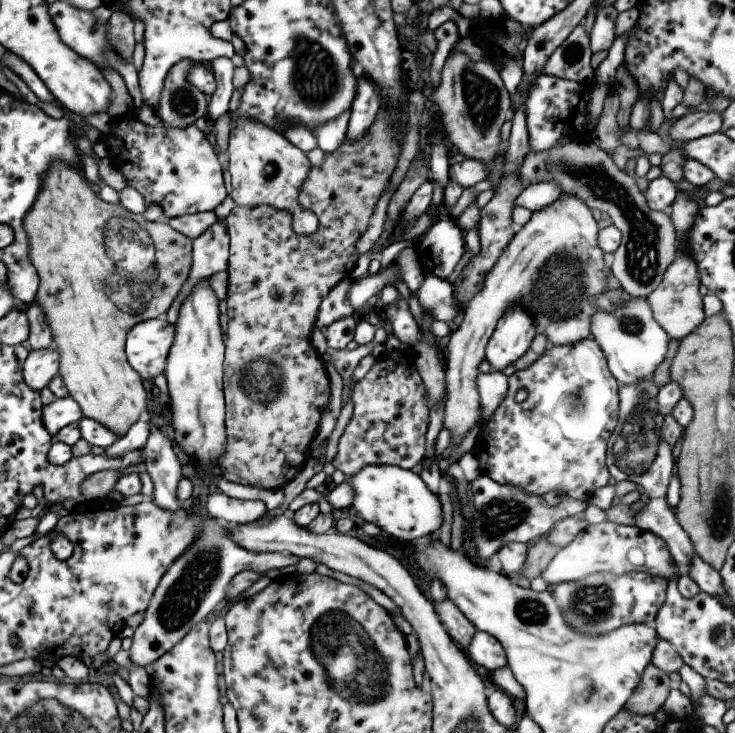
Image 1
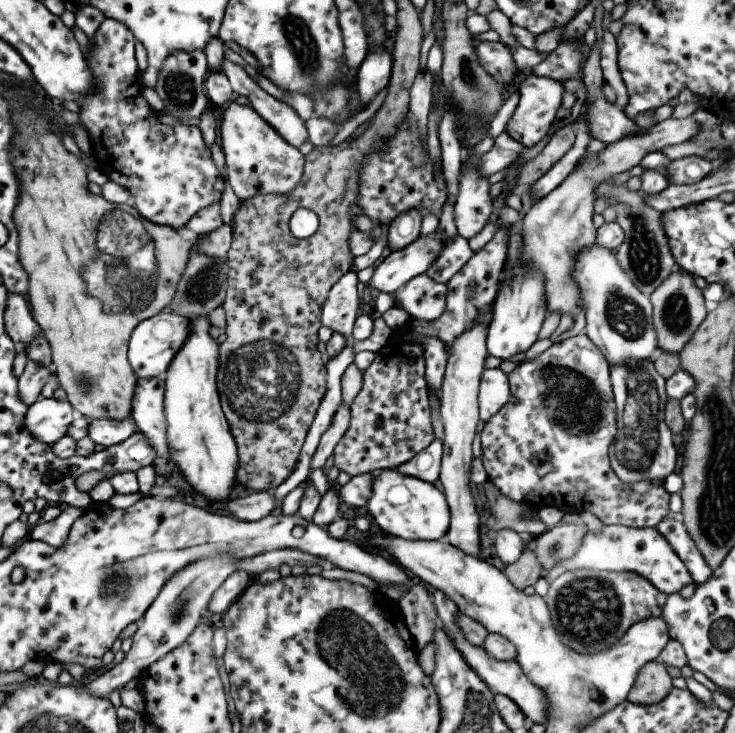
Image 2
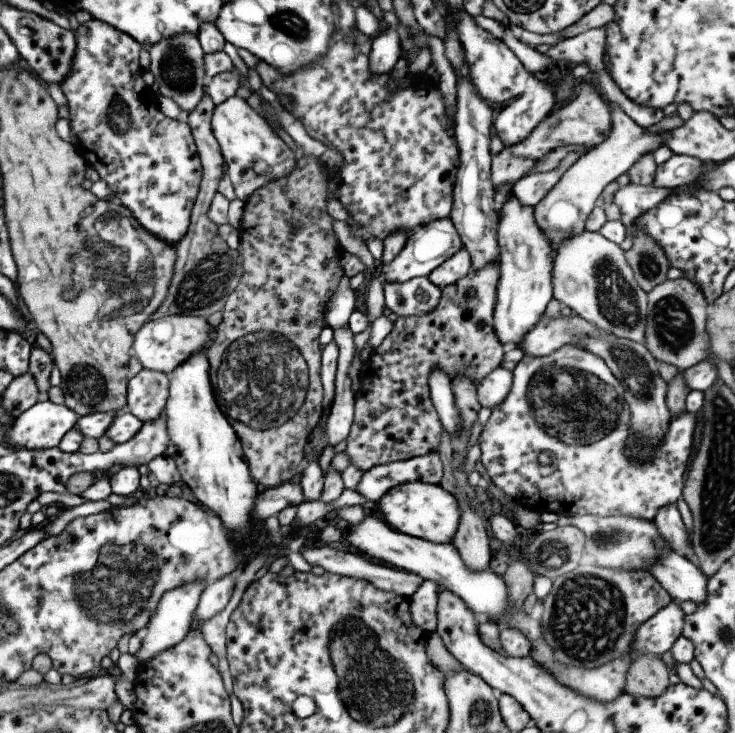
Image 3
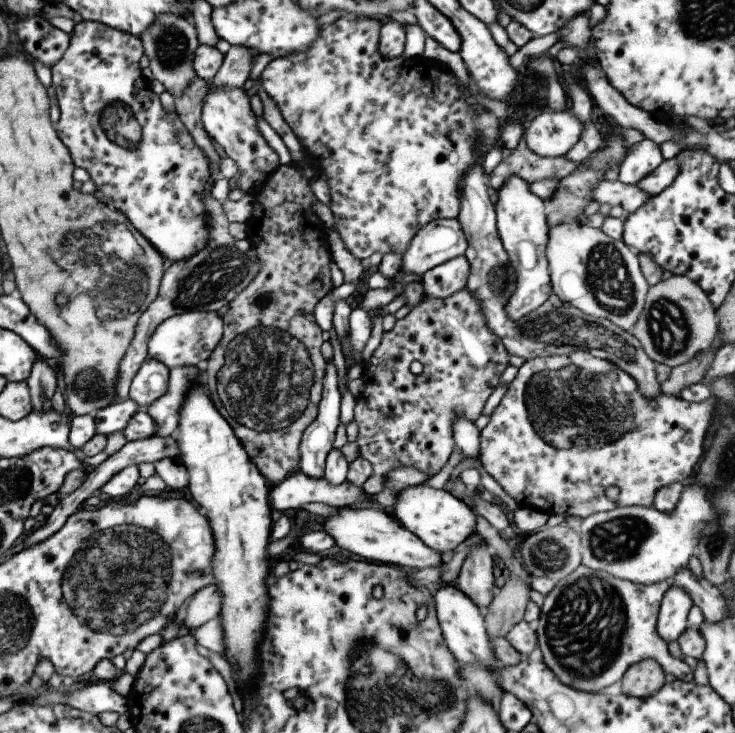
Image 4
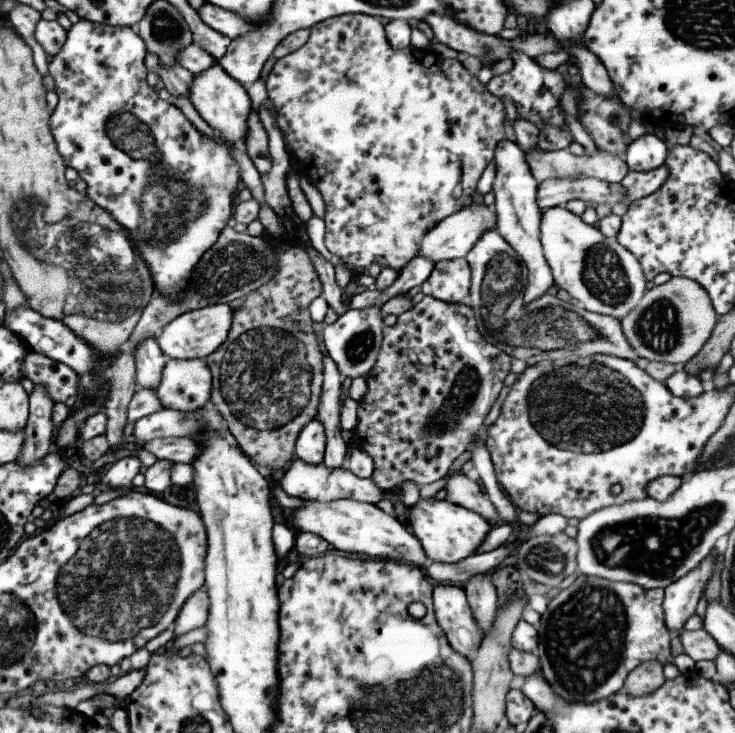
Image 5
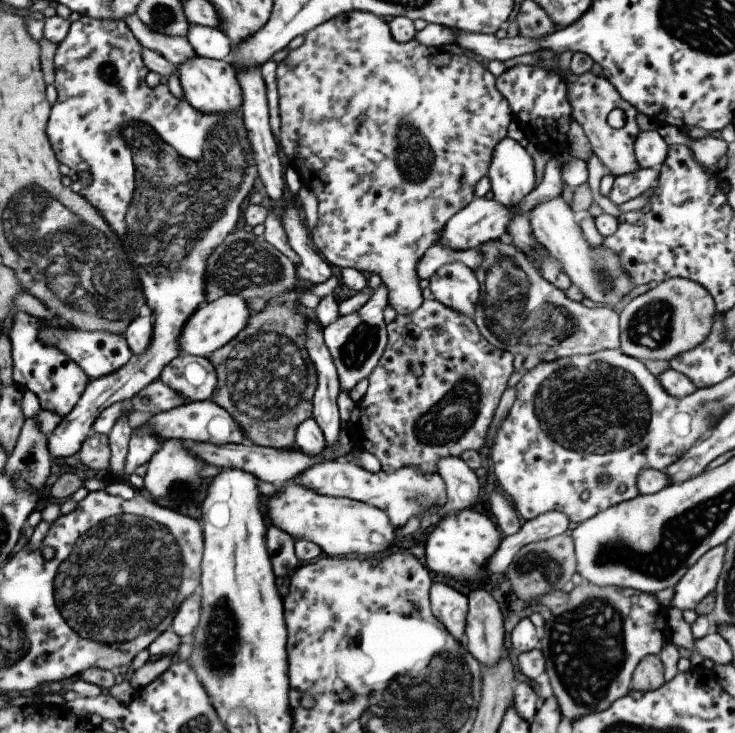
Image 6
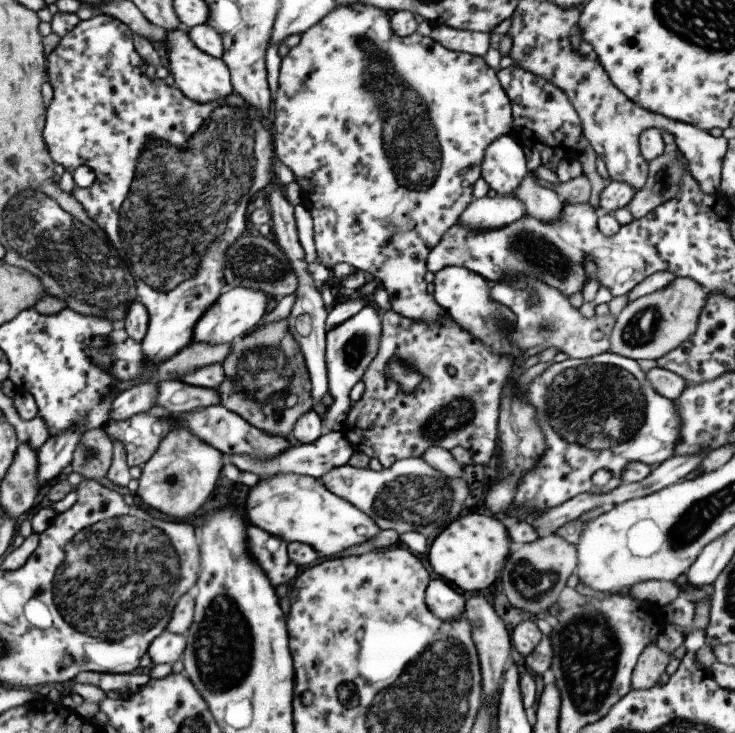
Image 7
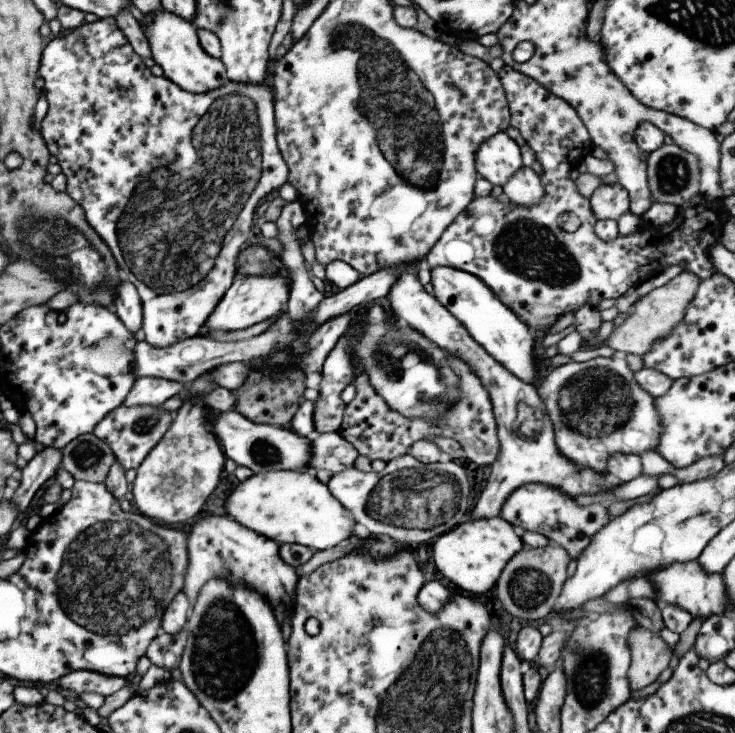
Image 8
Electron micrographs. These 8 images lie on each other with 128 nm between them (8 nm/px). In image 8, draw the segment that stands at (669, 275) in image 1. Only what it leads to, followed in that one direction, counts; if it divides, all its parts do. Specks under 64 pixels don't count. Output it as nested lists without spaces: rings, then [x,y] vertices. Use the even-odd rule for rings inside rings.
[[[683,269],[679,274],[671,278],[666,284],[657,287],[634,302],[635,311],[625,318],[620,326],[615,326],[605,345],[613,351],[621,354],[634,354],[641,356],[654,343],[654,340],[662,339],[683,318],[687,304],[694,297],[699,278],[691,271]]]

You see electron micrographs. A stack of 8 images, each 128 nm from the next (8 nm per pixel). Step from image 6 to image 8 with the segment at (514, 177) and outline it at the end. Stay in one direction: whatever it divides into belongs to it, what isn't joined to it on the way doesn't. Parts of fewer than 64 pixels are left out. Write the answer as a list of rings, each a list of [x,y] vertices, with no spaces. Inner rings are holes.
[[[501,131],[483,140],[474,154],[477,174],[492,186],[503,186],[521,167],[520,142],[512,132]]]

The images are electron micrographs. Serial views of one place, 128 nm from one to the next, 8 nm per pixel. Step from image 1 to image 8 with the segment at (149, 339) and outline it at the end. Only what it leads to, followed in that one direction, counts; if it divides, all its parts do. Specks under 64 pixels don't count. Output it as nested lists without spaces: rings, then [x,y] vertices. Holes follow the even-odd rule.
[[[277,268],[274,275],[247,275],[239,280],[232,280],[222,299],[215,305],[203,324],[207,329],[216,331],[236,331],[259,324],[268,318],[275,317],[286,308],[290,284],[285,273]]]

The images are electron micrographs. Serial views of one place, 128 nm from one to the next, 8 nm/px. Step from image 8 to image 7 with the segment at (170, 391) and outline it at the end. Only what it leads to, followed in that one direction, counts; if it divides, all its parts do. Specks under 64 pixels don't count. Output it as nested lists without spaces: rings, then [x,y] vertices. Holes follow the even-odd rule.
[[[147,380],[147,382],[133,384],[125,392],[121,392],[116,398],[113,398],[109,412],[105,416],[105,424],[125,420],[129,416],[146,412],[153,407],[155,405],[155,390],[157,390],[155,383]]]

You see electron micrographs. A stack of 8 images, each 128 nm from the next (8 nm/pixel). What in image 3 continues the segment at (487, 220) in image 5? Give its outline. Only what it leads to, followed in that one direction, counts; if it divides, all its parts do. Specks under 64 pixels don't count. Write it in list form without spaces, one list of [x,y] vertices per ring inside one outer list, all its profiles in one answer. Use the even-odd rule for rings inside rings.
[[[450,217],[435,219],[422,225],[417,232],[411,232],[407,236],[399,254],[388,265],[381,267],[381,274],[378,277],[383,278],[383,281],[398,283],[413,277],[426,277],[444,260],[452,257],[461,247],[462,242],[455,227],[451,224]]]

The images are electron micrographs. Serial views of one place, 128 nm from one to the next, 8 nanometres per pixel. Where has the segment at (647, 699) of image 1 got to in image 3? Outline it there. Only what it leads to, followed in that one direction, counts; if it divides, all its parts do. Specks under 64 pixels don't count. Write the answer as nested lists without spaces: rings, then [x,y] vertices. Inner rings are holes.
[[[639,655],[626,670],[622,690],[636,699],[659,696],[669,686],[669,673],[660,657]]]

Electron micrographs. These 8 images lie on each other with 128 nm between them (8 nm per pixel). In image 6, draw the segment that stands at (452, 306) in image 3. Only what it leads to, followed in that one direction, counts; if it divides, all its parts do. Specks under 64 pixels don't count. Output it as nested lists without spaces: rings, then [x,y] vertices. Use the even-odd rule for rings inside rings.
[[[422,300],[419,308],[414,312],[407,315],[396,315],[395,319],[386,325],[386,346],[384,352],[381,354],[375,368],[367,376],[367,382],[369,382],[367,392],[354,404],[354,408],[349,416],[348,427],[345,429],[349,435],[352,447],[367,450],[367,452],[373,454],[379,461],[379,464],[381,464],[381,471],[385,473],[395,472],[399,468],[415,468],[415,470],[423,472],[423,476],[426,477],[429,474],[433,474],[433,472],[437,472],[435,462],[439,458],[447,458],[447,456],[459,457],[465,450],[478,452],[478,450],[481,450],[481,446],[485,444],[487,428],[489,428],[489,423],[491,418],[493,418],[500,396],[506,389],[507,380],[509,380],[512,374],[513,358],[514,356],[507,350],[495,348],[485,338],[482,338],[471,317],[459,314],[454,309],[445,307],[435,300]]]

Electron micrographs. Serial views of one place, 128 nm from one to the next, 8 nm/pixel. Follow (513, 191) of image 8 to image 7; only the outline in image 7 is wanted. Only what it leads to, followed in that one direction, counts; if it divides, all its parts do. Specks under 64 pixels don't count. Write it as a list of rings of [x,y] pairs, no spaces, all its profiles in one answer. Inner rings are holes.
[[[530,172],[521,180],[519,188],[511,192],[511,196],[523,204],[525,216],[531,216],[543,224],[557,222],[563,210],[559,196],[553,190],[539,186]]]

